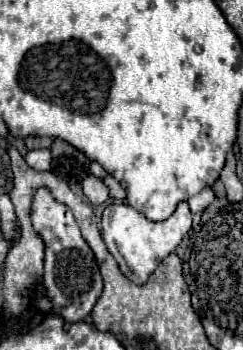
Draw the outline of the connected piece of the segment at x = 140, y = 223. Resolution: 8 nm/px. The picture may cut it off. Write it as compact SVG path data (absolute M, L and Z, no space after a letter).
M110 203L102 211L102 239L108 251L118 261L120 271L138 285L142 285L152 275L158 263L178 247L178 243L191 229L192 213L188 203L180 203L178 209L166 221L160 221L160 223L146 219L142 213L138 213L134 207L126 203Z

